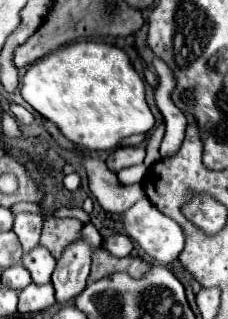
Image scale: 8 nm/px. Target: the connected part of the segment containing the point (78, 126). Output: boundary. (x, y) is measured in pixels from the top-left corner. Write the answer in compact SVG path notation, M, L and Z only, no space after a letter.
M72 42L34 62L22 76L20 94L40 116L56 124L64 138L88 150L112 150L120 138L146 134L154 128L154 116L144 98L144 82L132 68L124 50L104 42Z

